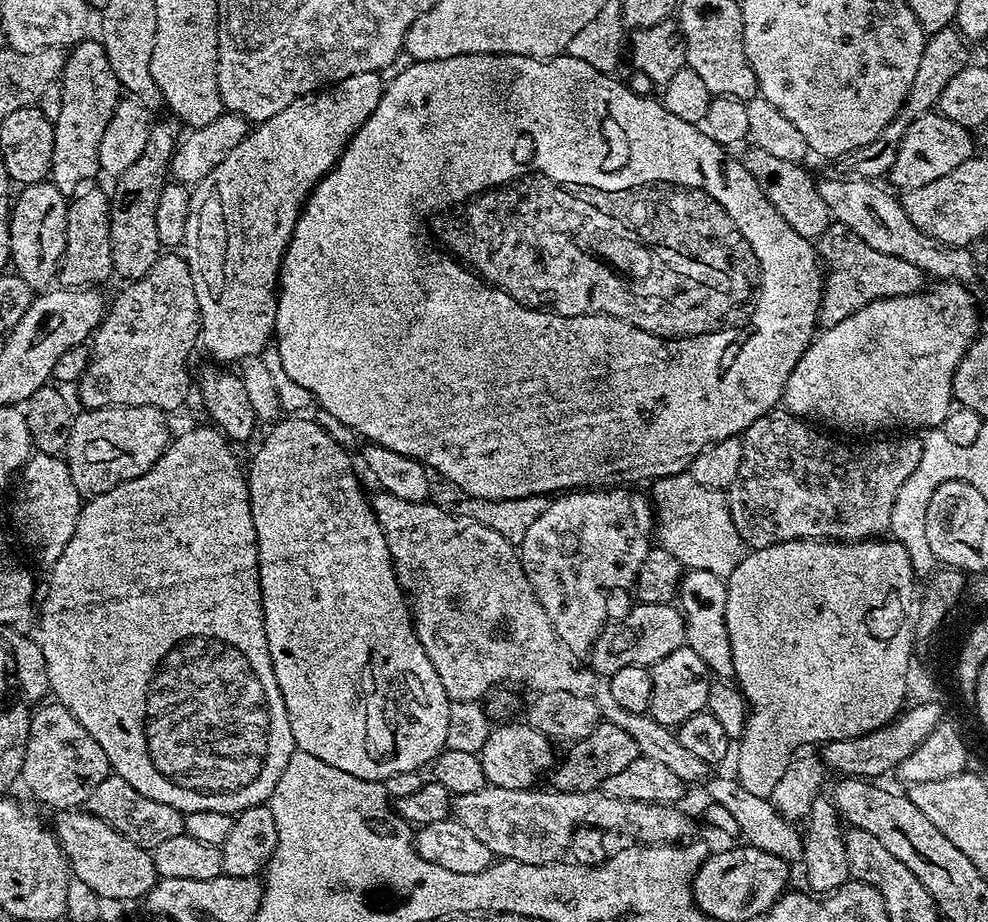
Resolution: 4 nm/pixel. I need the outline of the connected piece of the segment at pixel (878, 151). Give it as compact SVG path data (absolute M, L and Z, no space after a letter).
M949 26L931 33L930 39L925 43L922 50L922 62L918 62L918 70L914 73L914 82L910 86L910 94L904 100L904 105L900 107L898 113L892 121L866 146L862 146L854 153L851 153L852 168L857 177L860 178L880 178L883 177L892 168L892 163L896 157L896 151L900 145L902 134L919 116L925 116L927 112L933 111L939 105L942 90L946 90L946 82L954 78L963 68L969 67L968 60L969 45L965 43L955 27Z

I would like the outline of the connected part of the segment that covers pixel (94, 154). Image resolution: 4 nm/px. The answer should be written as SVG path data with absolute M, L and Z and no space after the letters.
M96 38L81 40L67 53L64 74L60 77L59 84L62 92L62 114L52 125L54 158L50 180L68 198L81 186L95 181L92 179L100 172L98 146L102 142L102 134L106 134L106 122L110 122L114 110L120 105L122 87L110 68L106 50Z

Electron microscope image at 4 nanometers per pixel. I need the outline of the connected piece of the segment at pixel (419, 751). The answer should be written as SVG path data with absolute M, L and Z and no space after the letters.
M284 418L273 423L267 429L268 437L253 454L252 465L246 468L250 510L256 527L266 642L270 650L270 662L274 666L274 678L278 678L278 690L282 690L282 698L286 702L294 742L303 755L322 758L322 762L338 766L338 770L346 770L346 774L354 774L354 778L385 782L399 772L419 773L423 764L431 765L445 751L446 726L450 718L448 695L438 678L438 670L434 670L430 658L426 658L426 650L422 650L422 642L416 637L410 605L396 580L396 570L392 567L392 555L386 546L384 531L369 497L364 497L361 477L352 466L349 449L338 443L315 419L300 419L304 418Z

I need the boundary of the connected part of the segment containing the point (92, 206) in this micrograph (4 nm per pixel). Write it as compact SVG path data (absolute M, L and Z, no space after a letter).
M96 186L85 187L79 194L73 195L68 205L66 246L58 273L59 287L64 290L88 290L114 276L110 254L110 200L105 189L103 192L92 187Z

